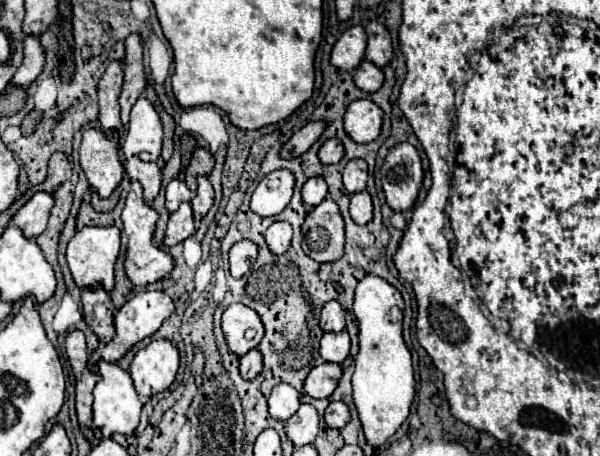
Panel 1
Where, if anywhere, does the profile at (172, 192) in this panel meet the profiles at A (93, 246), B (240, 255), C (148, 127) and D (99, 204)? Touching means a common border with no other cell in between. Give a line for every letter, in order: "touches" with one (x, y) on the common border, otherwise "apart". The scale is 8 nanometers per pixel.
A: apart
B: apart
C: apart
D: apart

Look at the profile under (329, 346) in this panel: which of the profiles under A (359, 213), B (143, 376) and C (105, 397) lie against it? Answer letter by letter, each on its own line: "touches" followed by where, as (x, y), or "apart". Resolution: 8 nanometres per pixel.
A: apart
B: apart
C: apart

